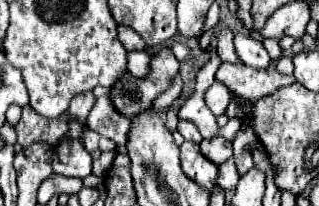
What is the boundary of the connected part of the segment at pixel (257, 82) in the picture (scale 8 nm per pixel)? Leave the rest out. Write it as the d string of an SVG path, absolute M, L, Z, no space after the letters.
M222 62L216 72L216 80L226 84L230 92L246 104L252 104L282 86L294 84L294 76L280 74L274 64L270 64L266 70L254 70L244 64Z

